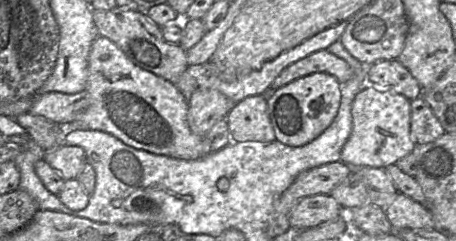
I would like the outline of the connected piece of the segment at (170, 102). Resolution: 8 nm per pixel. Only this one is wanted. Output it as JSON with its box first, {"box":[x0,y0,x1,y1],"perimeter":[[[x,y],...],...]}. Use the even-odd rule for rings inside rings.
{"box":[60,36,212,160],"perimeter":[[[98,36],[91,45],[85,90],[89,104],[75,120],[60,124],[64,136],[78,129],[100,130],[135,149],[183,160],[212,153],[207,137],[191,131],[188,99],[176,85],[136,66],[106,37]]]}

